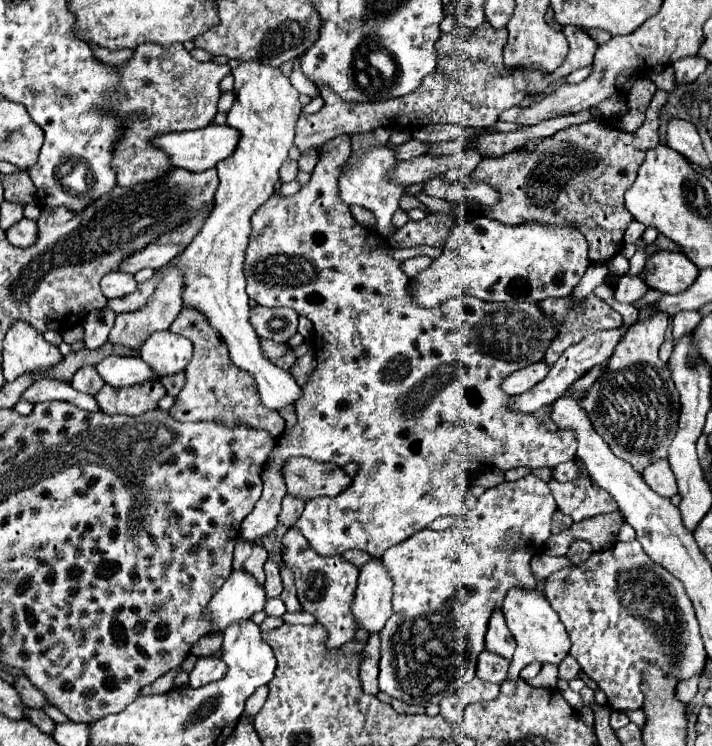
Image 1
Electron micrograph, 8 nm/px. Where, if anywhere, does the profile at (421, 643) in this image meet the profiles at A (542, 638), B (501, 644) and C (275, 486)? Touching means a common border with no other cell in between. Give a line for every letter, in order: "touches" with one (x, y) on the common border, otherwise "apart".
A: touches (514, 589)
B: touches (487, 627)
C: touches (403, 540)

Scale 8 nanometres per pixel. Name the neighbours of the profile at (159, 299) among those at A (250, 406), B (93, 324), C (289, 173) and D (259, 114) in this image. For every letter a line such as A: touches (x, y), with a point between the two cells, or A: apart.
A: touches (175, 318)
B: touches (111, 328)
C: apart
D: touches (182, 280)

